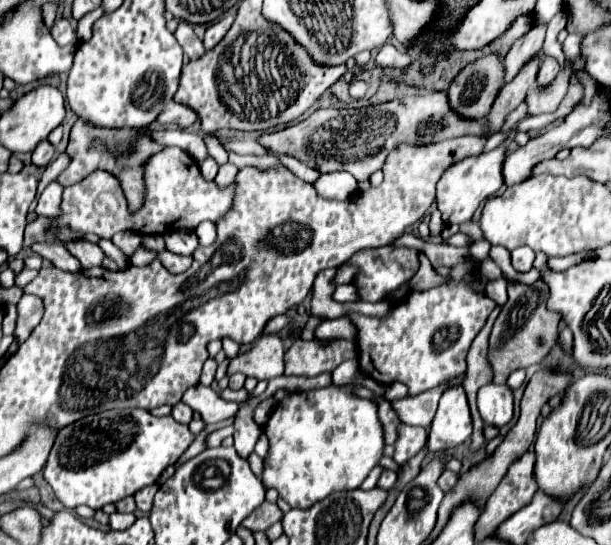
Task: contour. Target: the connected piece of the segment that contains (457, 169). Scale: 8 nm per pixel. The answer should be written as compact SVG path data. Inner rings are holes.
M506 139L500 147L492 149L490 153L484 155L476 155L470 159L464 159L456 165L452 165L442 179L438 181L438 193L436 193L436 205L442 213L442 221L450 223L450 225L462 225L466 221L472 219L474 211L478 209L478 205L488 199L490 195L498 193L498 189L502 187L502 177L500 177L500 161L504 161L506 157L506 147L512 143L512 139Z

